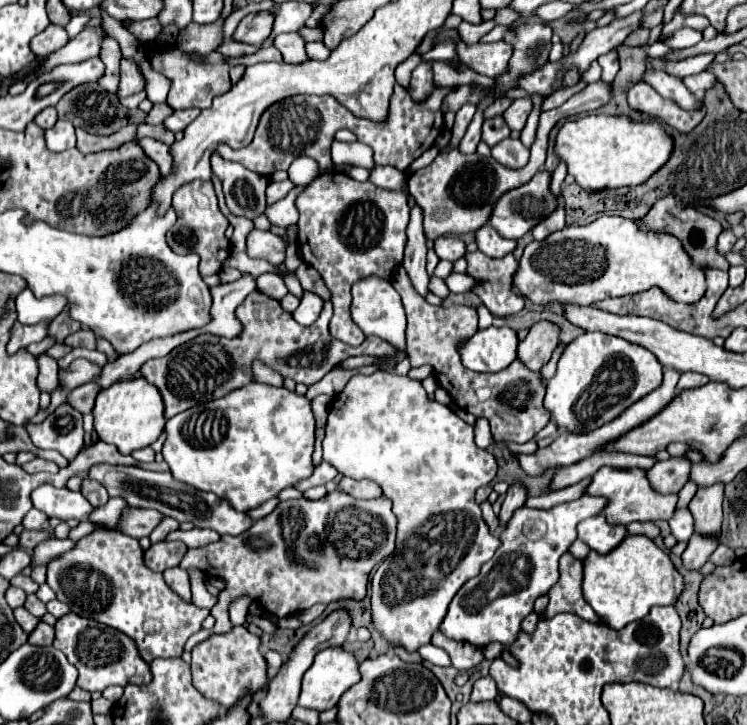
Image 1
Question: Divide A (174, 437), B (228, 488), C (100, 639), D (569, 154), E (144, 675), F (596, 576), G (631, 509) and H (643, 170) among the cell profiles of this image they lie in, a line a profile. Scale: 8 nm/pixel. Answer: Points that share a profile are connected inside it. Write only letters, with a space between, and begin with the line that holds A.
A B
C E
D H
F
G

